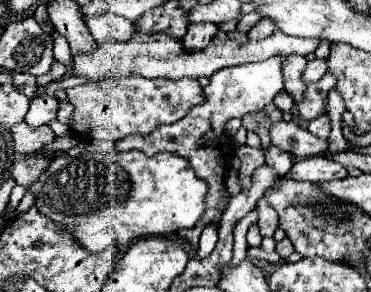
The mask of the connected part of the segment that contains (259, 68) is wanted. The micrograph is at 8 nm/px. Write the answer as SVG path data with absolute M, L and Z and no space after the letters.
M273 57L267 61L259 61L259 63L245 63L245 65L237 65L237 67L225 67L221 71L217 71L209 79L209 85L203 89L205 103L193 107L193 111L189 111L189 115L185 119L181 119L173 125L157 127L157 131L153 131L151 135L129 135L129 137L117 141L119 151L139 149L149 157L155 153L161 153L161 151L169 151L169 153L187 157L191 167L197 171L197 177L201 177L209 183L207 209L205 209L203 217L199 219L197 227L179 231L179 235L185 237L193 247L197 247L203 227L209 223L217 223L225 209L225 205L221 205L221 189L223 189L223 177L227 173L233 151L231 151L231 141L223 133L223 125L233 117L243 117L245 113L259 111L265 105L273 103L273 97L279 91L283 91L283 59L281 57Z

